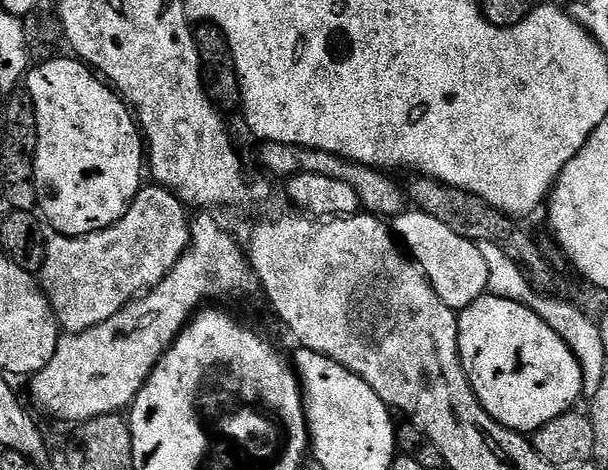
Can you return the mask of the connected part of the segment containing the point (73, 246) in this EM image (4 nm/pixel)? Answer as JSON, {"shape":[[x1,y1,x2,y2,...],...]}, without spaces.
{"shape":[[140,187,129,210,113,226,88,236,55,234,50,237,52,240,46,241,43,267,38,271,37,279,64,333,84,332,93,326,101,326,101,322,109,322,109,318,116,316,126,304,158,286,191,244,192,221,189,216,187,220,188,209,168,188,147,187]]}

